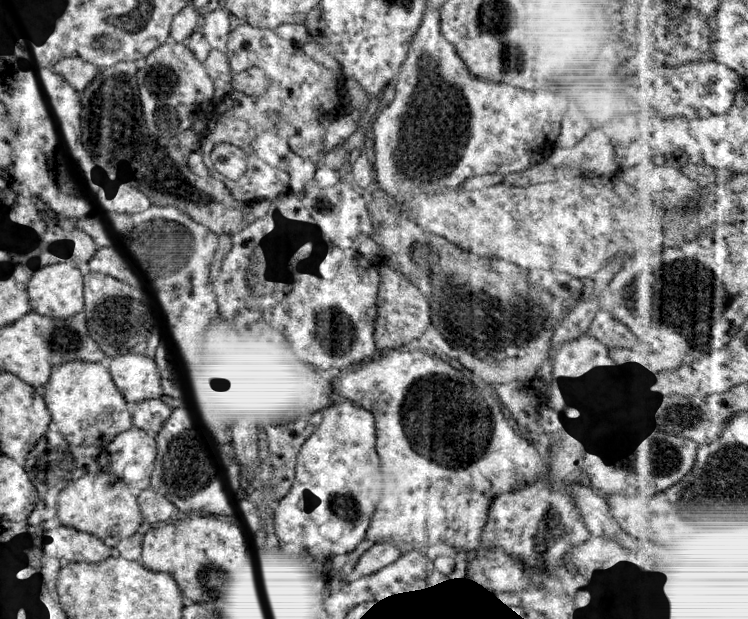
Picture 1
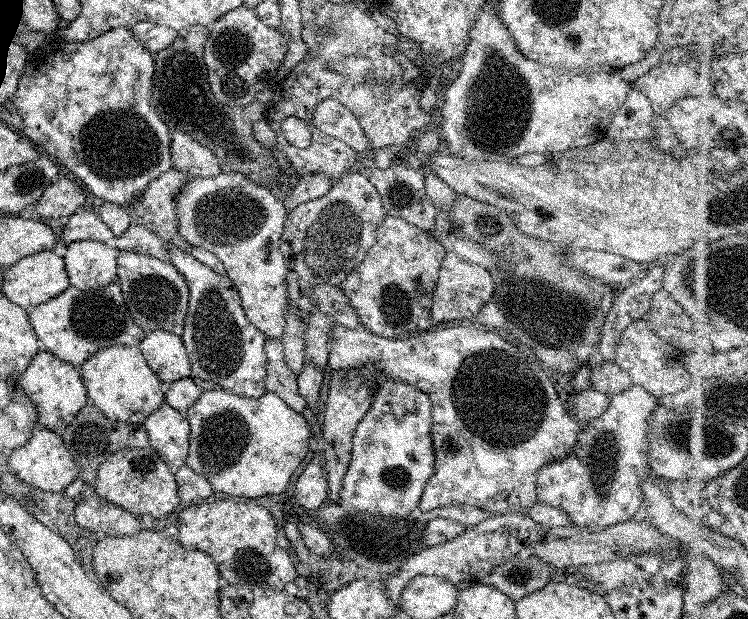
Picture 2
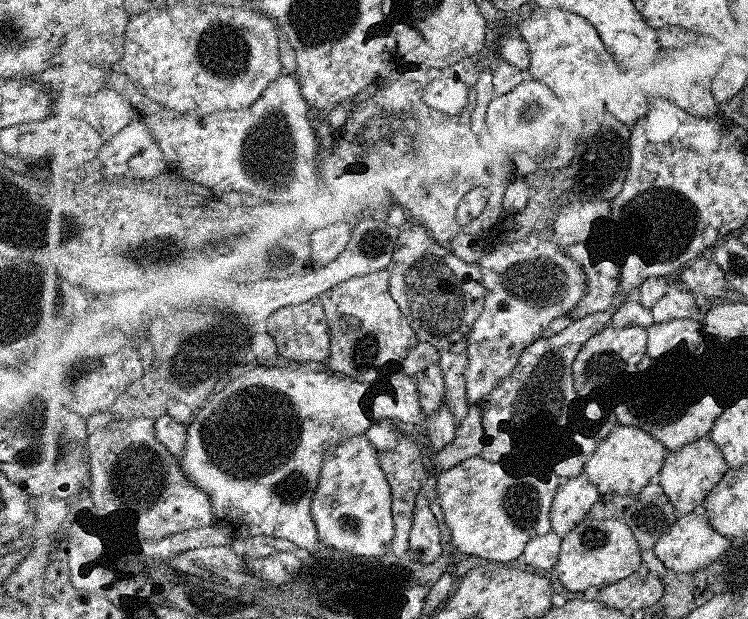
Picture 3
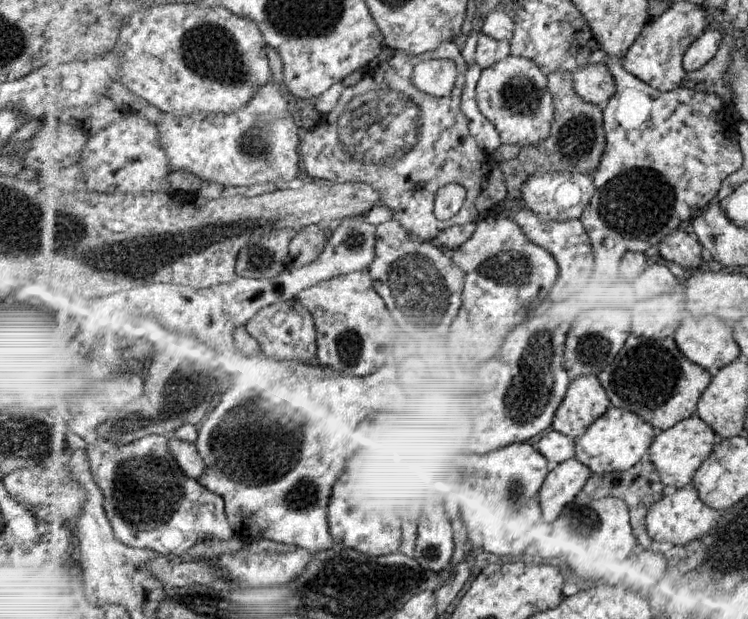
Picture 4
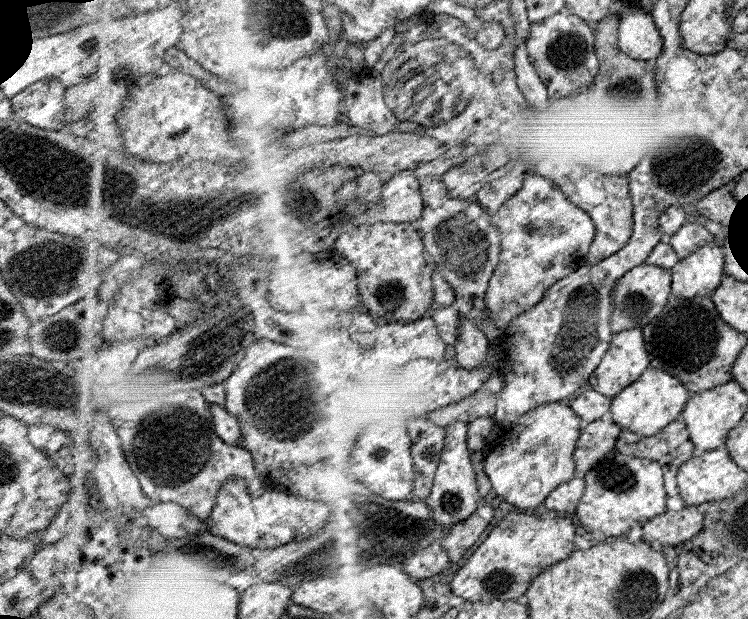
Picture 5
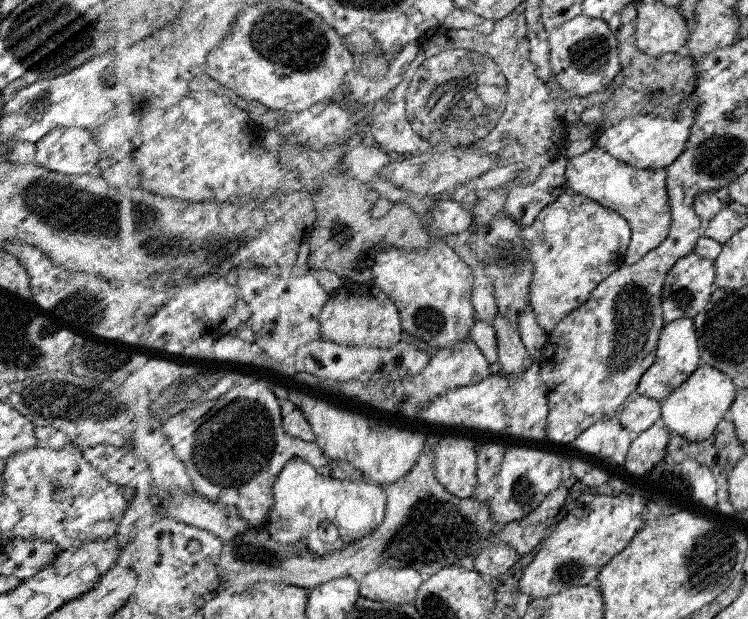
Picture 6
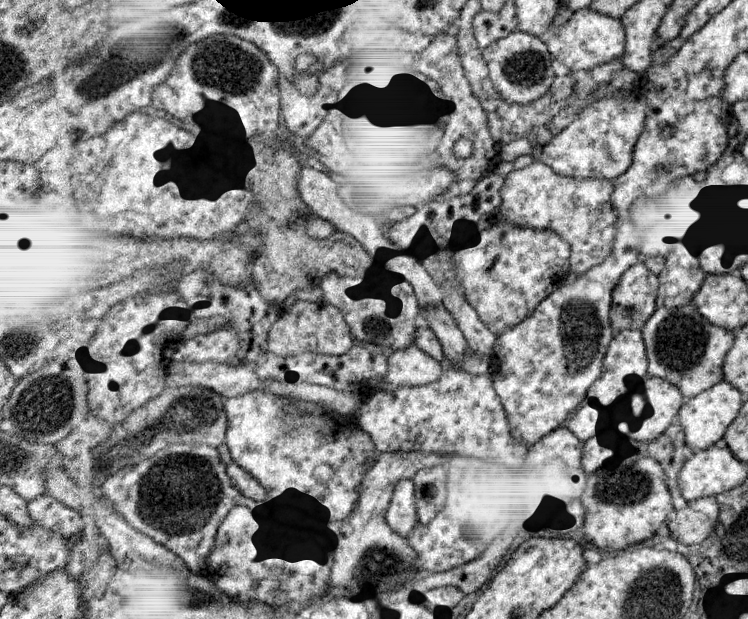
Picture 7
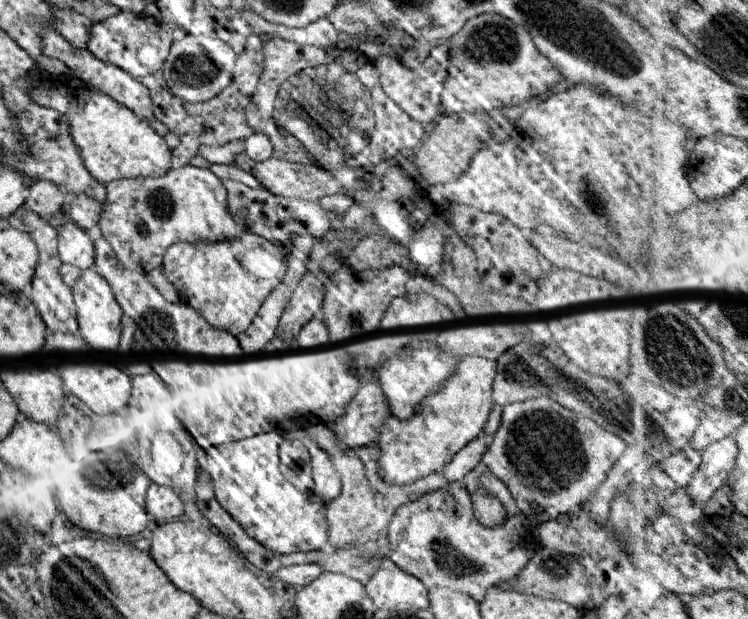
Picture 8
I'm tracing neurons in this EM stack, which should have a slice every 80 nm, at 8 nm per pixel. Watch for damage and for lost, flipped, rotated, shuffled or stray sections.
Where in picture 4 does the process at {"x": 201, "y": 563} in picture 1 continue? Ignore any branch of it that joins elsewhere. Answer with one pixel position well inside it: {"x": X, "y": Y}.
{"x": 505, "y": 595}

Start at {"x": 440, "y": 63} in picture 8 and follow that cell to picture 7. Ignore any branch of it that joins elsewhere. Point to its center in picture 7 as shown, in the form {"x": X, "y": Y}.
{"x": 301, "y": 115}

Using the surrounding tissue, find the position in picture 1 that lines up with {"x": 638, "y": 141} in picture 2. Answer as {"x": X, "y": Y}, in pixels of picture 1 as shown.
{"x": 578, "y": 160}

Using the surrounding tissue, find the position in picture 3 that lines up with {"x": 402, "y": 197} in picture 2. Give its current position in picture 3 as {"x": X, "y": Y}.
{"x": 369, "y": 244}

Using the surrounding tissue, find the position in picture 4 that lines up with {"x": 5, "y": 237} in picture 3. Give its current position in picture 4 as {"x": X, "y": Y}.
{"x": 0, "y": 247}

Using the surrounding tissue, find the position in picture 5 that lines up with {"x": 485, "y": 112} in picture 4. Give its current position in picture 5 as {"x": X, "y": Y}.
{"x": 533, "y": 69}

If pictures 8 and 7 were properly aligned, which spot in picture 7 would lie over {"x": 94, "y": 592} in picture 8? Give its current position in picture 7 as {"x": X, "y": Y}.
{"x": 638, "y": 599}

